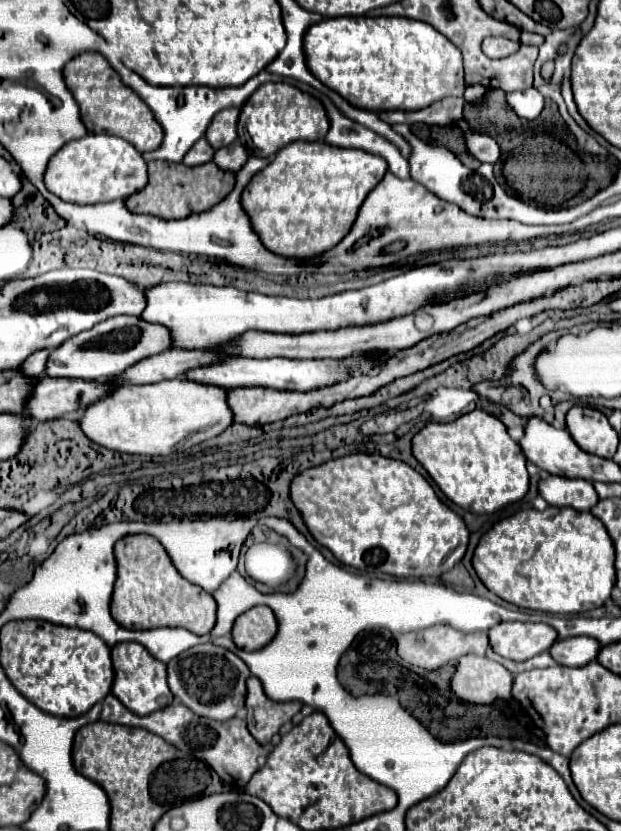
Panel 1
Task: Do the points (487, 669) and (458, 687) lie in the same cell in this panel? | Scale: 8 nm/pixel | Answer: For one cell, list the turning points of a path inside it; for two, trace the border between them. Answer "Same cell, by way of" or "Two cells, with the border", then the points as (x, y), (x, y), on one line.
Same cell, by way of (473, 674)

